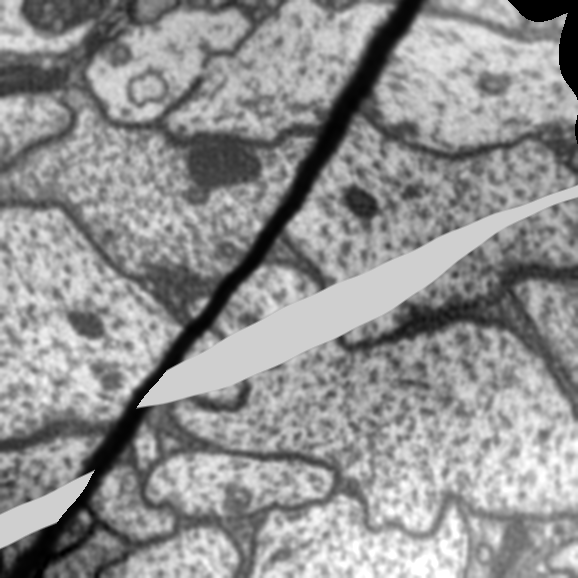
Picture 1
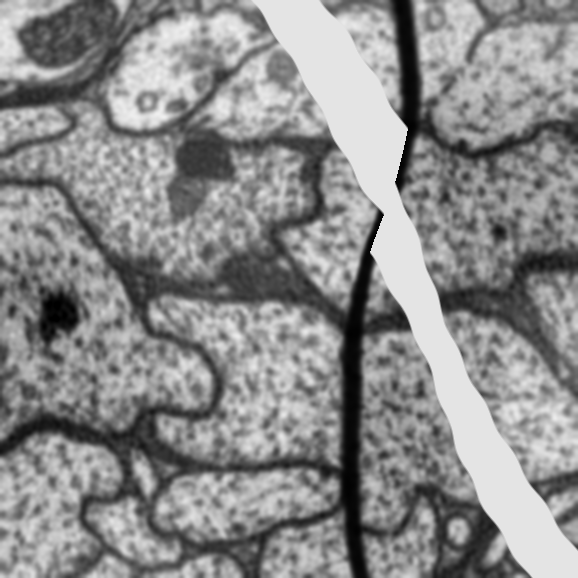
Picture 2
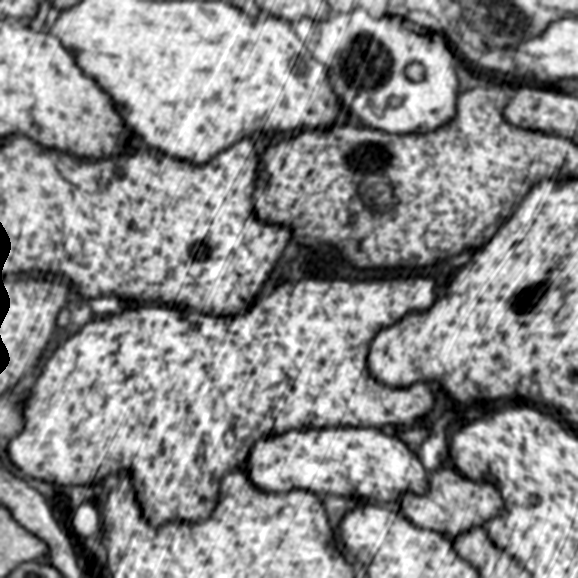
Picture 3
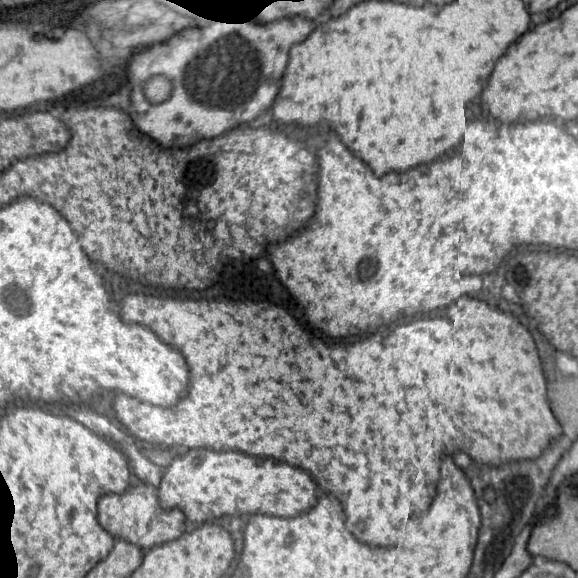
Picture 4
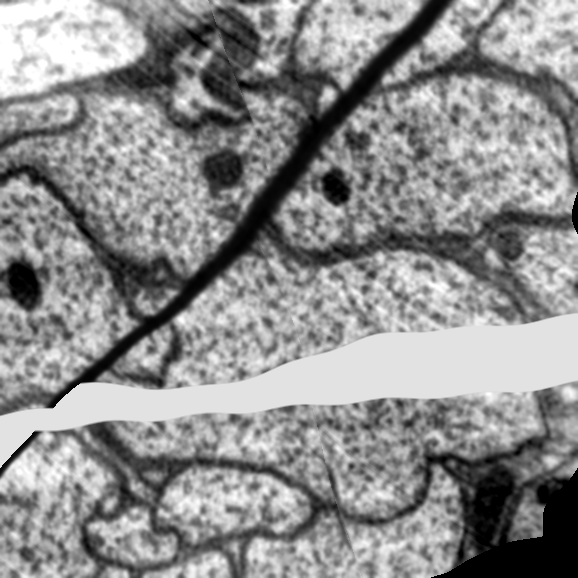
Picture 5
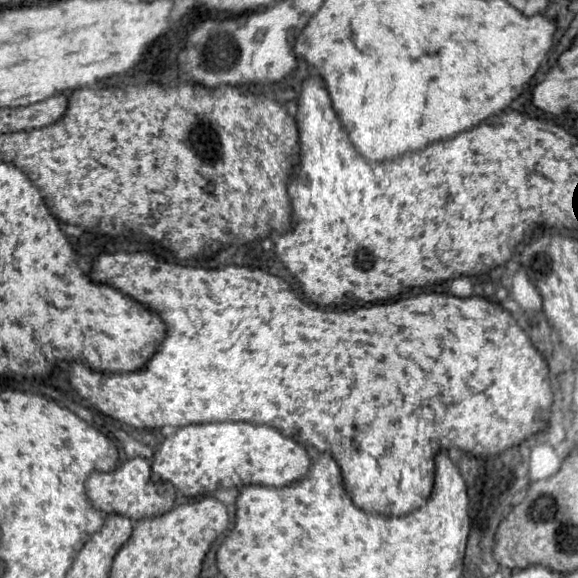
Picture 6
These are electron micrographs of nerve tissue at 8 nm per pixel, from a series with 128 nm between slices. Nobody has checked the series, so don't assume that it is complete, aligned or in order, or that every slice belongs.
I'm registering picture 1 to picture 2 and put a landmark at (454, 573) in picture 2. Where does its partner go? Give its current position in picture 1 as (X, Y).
(482, 576)

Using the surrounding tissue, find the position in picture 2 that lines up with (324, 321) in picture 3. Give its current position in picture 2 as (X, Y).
(252, 339)

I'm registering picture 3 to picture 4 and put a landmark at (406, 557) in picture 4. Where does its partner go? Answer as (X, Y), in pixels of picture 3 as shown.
(167, 560)

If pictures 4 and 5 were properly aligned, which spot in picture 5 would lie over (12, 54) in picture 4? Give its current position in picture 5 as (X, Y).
(41, 31)

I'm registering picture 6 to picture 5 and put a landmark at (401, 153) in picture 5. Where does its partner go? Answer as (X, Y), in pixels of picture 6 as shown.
(432, 210)

